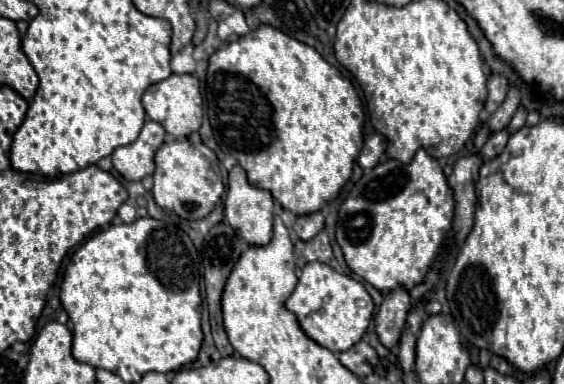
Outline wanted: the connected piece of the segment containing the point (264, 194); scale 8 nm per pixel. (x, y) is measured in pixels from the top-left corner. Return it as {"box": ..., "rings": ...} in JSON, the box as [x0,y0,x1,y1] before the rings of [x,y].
{"box":[224,164,274,246],"rings":[[[236,164],[228,176],[228,192],[226,192],[226,200],[224,200],[224,218],[232,226],[232,230],[236,230],[238,238],[242,238],[250,246],[264,246],[266,242],[270,242],[272,220],[274,220],[272,208],[274,208],[272,194],[268,190],[252,186],[246,180],[246,172],[242,170],[242,166]]]}

